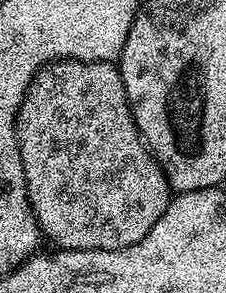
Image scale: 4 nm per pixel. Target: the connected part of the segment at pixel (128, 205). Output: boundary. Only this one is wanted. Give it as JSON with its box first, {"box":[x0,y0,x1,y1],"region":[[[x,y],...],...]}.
{"box":[16,60,174,250],"region":[[[56,60],[41,68],[32,80],[32,85],[26,90],[24,101],[20,103],[20,109],[16,115],[16,142],[22,158],[28,201],[32,207],[36,225],[40,227],[41,233],[47,239],[49,236],[56,243],[53,245],[57,249],[114,250],[115,248],[125,248],[134,242],[142,242],[142,238],[146,238],[146,234],[150,234],[150,226],[154,226],[154,222],[158,222],[158,218],[162,218],[169,200],[174,195],[172,189],[168,187],[166,174],[160,168],[159,162],[152,157],[151,150],[144,143],[144,139],[140,137],[140,131],[136,128],[132,112],[128,109],[128,99],[126,90],[122,86],[119,67],[107,60],[98,62]]]}

